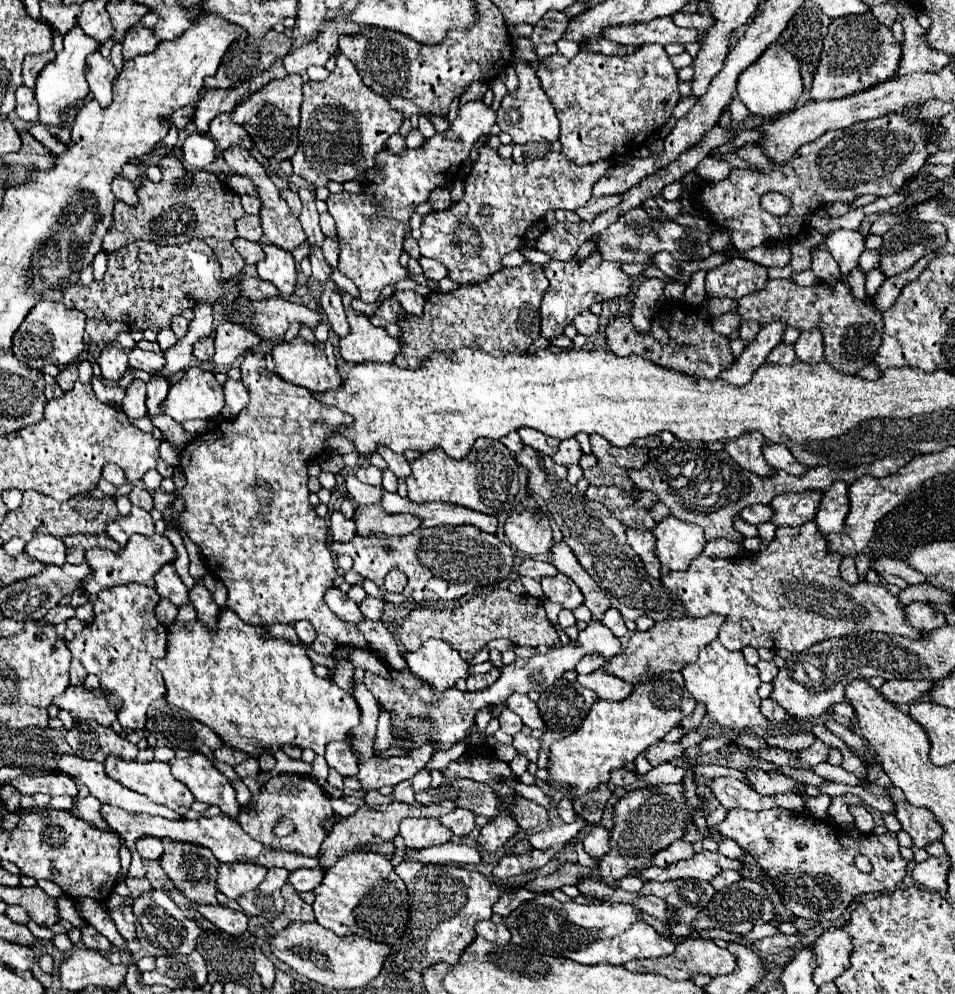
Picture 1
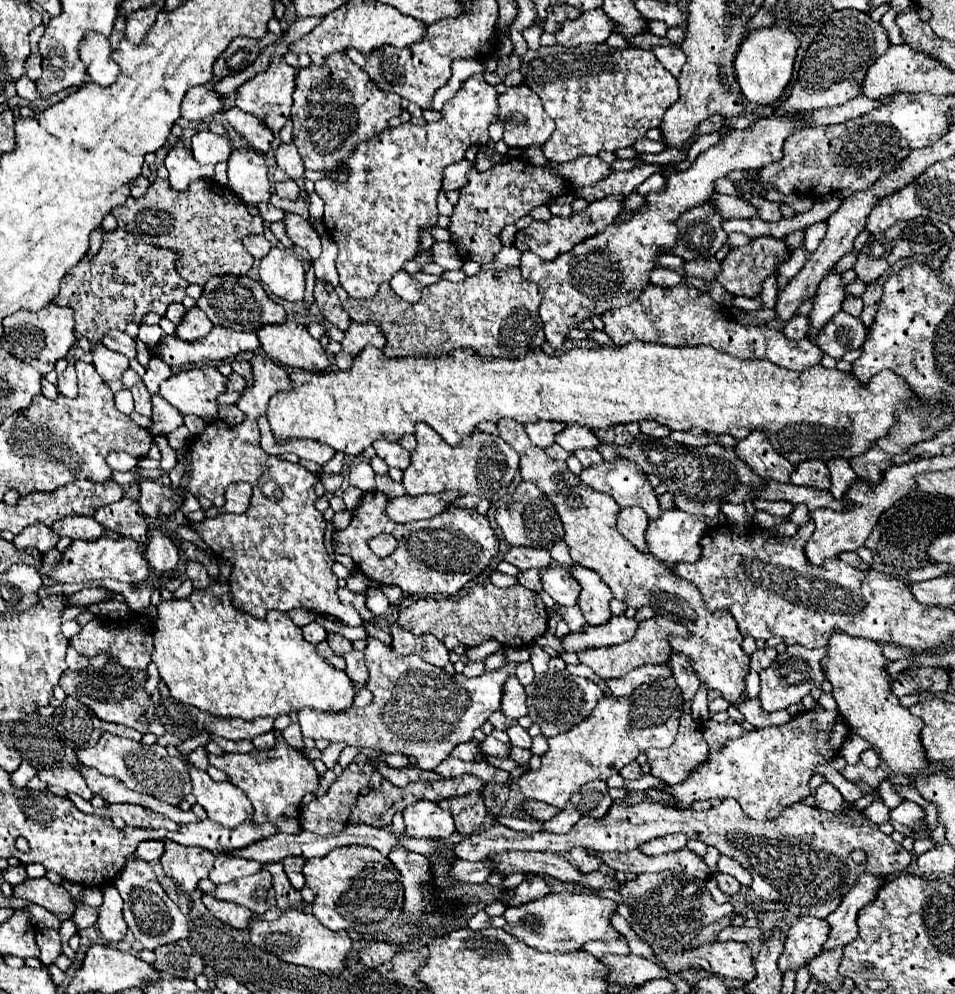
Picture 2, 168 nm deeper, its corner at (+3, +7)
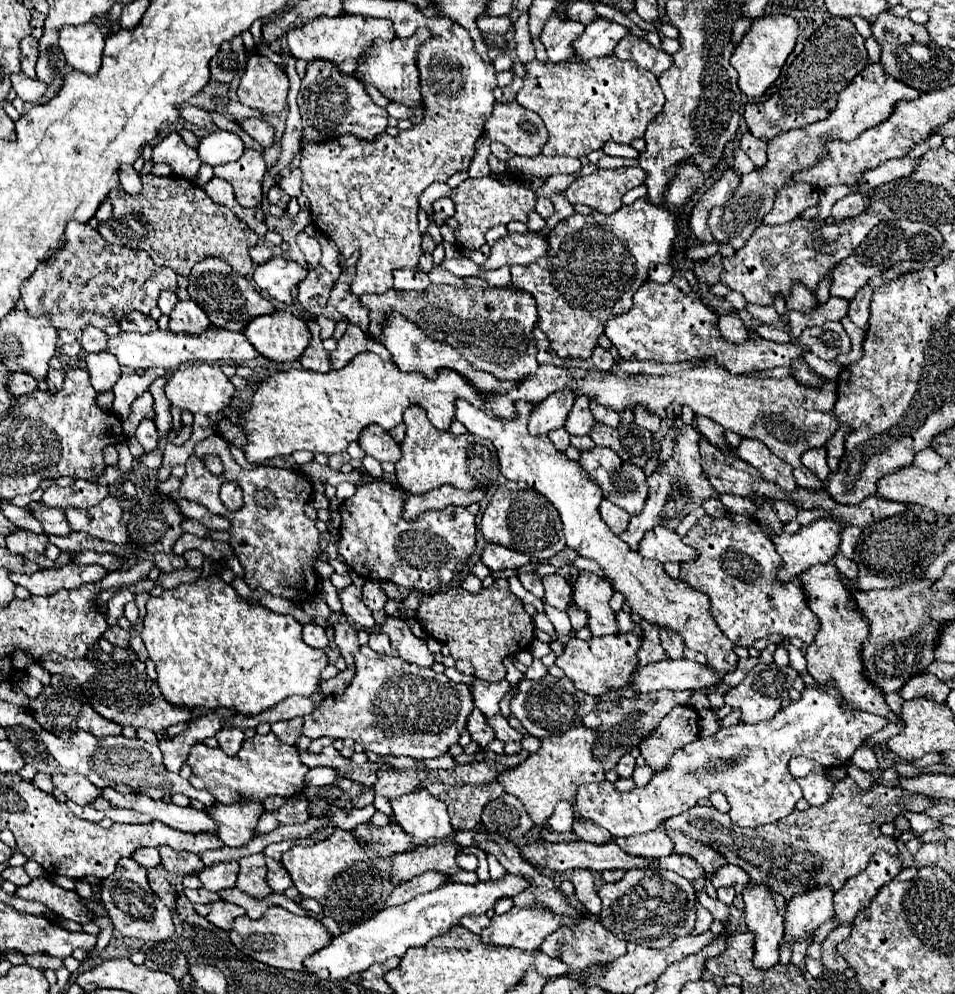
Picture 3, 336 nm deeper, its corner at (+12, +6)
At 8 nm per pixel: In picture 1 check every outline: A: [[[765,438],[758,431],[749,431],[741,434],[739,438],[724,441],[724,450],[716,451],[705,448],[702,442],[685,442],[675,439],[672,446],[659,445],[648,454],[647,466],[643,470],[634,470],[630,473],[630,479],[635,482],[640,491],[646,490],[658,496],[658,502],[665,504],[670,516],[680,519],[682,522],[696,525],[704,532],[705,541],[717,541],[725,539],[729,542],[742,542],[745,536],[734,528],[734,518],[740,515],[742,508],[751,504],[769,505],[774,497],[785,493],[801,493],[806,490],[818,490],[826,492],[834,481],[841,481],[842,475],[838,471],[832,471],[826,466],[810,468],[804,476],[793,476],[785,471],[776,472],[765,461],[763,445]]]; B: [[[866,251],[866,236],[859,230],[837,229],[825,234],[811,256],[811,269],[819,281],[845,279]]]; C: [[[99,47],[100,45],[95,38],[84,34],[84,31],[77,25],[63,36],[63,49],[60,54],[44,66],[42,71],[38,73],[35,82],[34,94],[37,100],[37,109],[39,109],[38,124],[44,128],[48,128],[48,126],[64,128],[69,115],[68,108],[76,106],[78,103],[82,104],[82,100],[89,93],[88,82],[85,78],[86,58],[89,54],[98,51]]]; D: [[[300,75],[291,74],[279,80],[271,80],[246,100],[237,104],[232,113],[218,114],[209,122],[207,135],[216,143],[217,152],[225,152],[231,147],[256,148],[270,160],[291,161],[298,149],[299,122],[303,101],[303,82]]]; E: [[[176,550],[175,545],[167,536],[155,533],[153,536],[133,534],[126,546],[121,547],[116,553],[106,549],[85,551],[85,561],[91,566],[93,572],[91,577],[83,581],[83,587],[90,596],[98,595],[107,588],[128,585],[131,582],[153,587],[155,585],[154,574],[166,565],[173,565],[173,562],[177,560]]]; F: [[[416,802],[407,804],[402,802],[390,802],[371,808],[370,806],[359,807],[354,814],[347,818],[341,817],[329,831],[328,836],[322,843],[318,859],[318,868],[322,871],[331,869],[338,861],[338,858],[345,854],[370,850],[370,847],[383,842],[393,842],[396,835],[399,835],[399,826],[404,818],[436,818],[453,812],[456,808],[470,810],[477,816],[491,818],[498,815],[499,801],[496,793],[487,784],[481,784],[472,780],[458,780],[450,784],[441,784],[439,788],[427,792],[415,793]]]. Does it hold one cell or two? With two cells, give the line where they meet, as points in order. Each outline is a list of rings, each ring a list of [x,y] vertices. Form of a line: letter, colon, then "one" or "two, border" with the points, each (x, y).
A: two, border (723, 451), (739, 465), (758, 475), (770, 476), (776, 472)
B: two, border (821, 245), (839, 265), (841, 278)
C: one
D: two, border (230, 113), (229, 117), (243, 128), (253, 147)
E: one
F: two, border (416, 802), (429, 804), (449, 800), (456, 807)

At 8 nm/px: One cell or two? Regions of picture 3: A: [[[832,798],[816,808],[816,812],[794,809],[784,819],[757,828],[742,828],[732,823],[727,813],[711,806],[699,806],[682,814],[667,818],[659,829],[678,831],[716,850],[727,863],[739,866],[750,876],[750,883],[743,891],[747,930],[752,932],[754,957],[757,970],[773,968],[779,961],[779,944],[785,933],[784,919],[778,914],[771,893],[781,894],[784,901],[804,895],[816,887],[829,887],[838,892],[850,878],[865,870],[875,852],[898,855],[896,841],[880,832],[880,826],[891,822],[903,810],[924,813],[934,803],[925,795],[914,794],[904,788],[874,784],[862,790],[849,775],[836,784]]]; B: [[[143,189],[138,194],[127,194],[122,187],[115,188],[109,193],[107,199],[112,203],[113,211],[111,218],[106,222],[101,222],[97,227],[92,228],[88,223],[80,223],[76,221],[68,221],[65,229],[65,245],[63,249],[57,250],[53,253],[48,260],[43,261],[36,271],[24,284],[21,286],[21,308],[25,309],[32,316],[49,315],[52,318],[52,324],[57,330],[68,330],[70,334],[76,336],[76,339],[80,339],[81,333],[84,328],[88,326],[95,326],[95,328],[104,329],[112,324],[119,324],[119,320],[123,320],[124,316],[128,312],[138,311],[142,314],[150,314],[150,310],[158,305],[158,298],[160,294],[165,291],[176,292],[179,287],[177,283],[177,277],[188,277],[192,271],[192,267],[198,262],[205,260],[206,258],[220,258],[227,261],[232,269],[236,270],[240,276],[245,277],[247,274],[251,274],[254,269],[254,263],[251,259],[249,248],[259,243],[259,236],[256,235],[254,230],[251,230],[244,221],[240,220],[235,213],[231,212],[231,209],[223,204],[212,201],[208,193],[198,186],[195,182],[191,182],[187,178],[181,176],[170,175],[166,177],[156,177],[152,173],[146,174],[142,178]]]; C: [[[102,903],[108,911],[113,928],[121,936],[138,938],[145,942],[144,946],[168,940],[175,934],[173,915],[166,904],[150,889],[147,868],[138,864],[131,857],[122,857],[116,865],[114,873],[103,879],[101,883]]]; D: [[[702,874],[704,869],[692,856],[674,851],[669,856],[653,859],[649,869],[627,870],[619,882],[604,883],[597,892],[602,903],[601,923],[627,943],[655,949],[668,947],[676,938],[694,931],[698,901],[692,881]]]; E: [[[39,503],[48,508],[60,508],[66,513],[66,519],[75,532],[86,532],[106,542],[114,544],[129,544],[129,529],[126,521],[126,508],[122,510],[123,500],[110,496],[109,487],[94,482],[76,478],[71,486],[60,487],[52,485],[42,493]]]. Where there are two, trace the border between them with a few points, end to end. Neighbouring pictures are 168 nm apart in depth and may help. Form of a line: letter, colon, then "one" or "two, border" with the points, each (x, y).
A: two, border (746, 888), (751, 888), (755, 884), (763, 884), (771, 892)
B: two, border (98, 229), (97, 231), (112, 243), (143, 249), (157, 265), (169, 267), (177, 276)
C: one
D: two, border (649, 869), (671, 869), (691, 882)
E: two, border (108, 495), (95, 505), (85, 509), (69, 507), (65, 511)

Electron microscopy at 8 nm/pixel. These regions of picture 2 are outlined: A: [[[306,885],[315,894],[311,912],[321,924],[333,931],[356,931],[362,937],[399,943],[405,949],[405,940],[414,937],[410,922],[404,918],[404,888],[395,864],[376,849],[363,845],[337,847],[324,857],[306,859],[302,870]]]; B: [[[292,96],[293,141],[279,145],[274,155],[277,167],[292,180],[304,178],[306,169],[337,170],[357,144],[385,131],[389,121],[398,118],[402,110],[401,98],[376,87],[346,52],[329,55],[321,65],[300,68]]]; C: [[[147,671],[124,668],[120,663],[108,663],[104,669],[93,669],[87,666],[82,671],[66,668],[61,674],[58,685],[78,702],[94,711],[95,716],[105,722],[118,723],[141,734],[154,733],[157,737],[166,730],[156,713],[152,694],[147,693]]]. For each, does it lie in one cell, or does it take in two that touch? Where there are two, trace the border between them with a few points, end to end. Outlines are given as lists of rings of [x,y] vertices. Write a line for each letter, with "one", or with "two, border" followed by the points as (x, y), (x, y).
A: one
B: two, border (291, 142), (296, 146), (305, 169)
C: one

